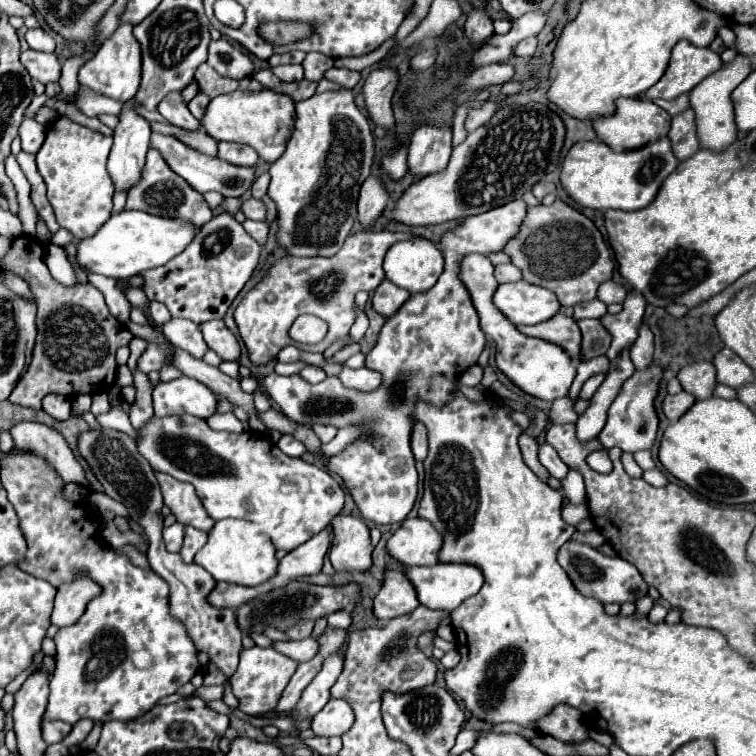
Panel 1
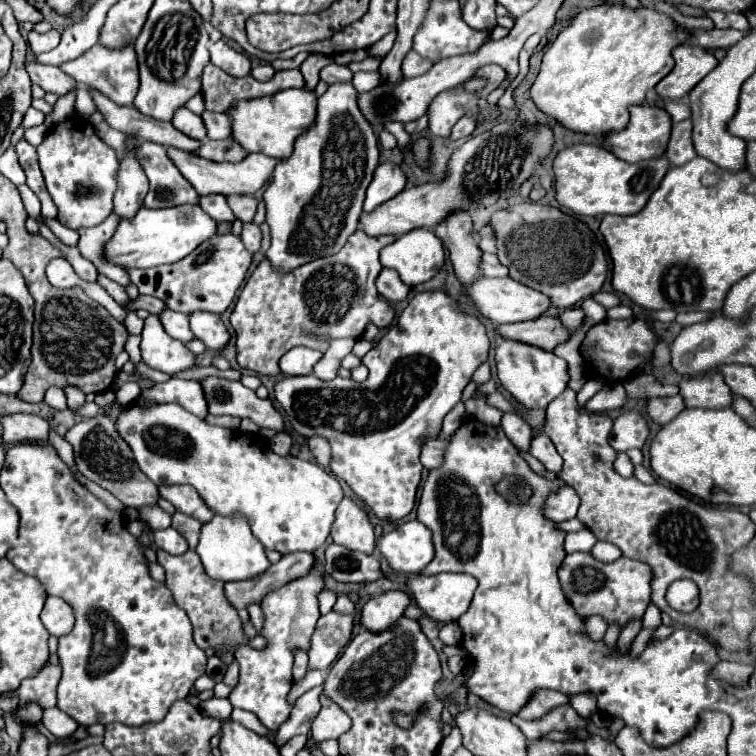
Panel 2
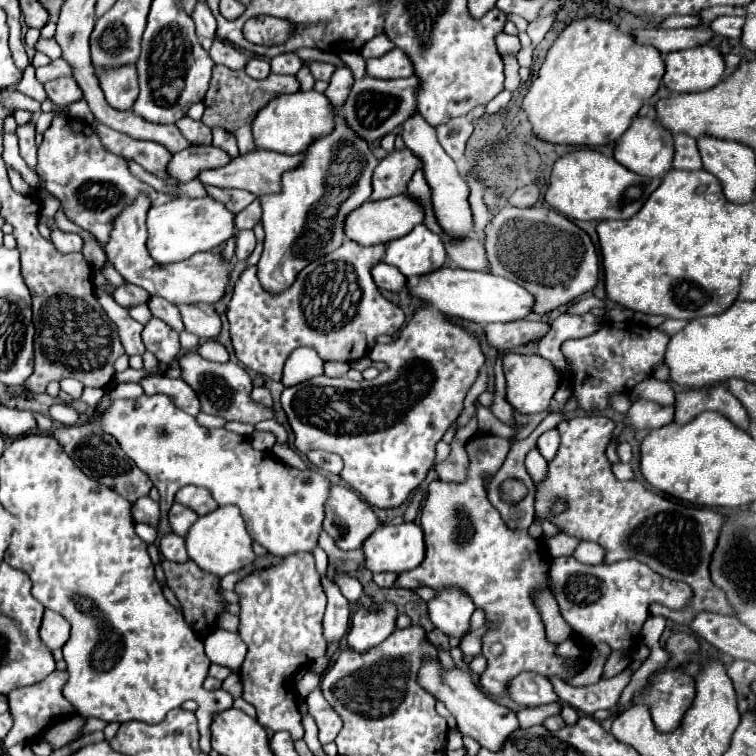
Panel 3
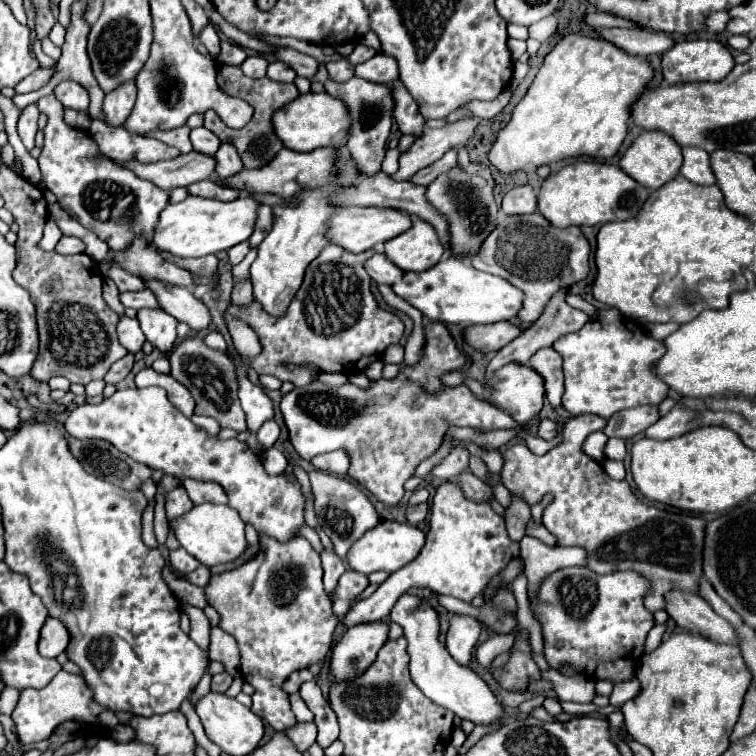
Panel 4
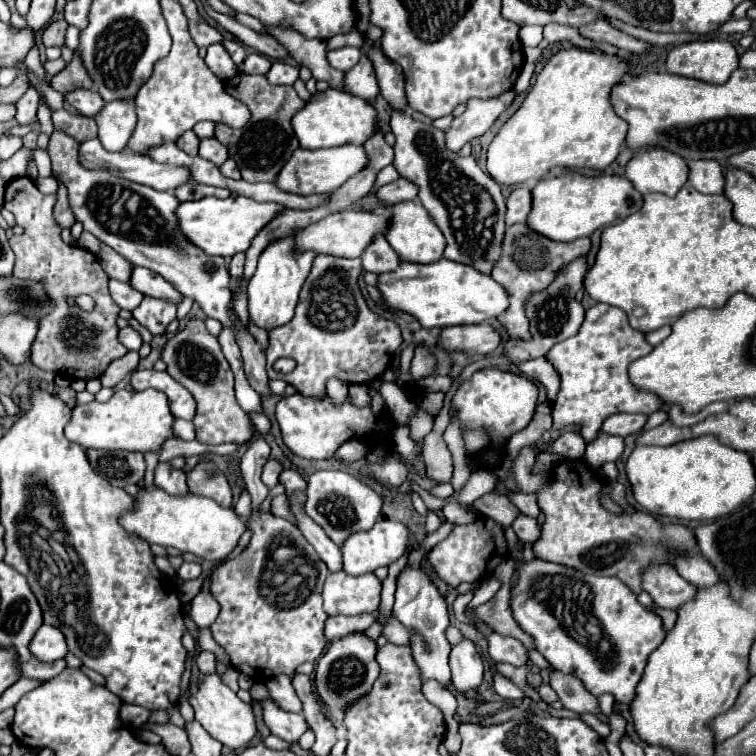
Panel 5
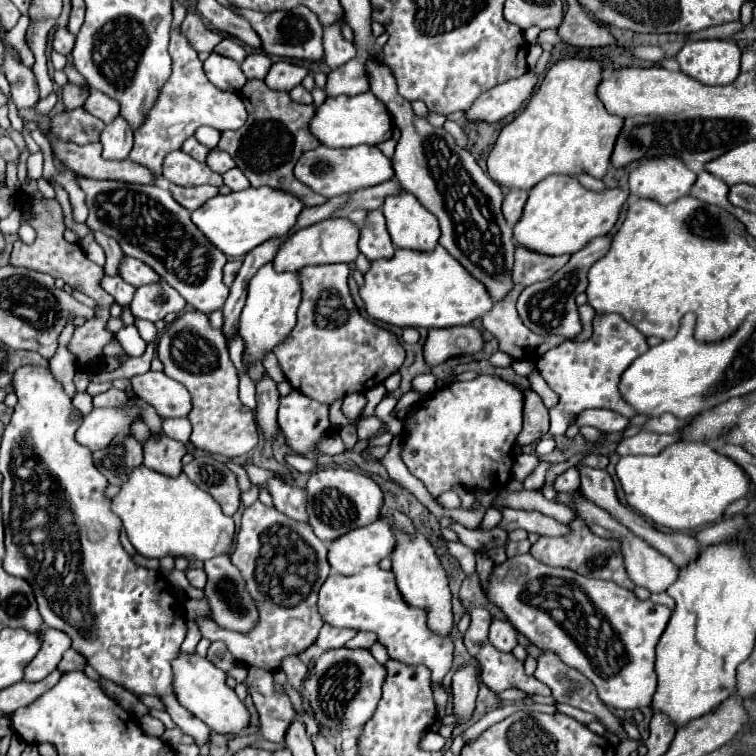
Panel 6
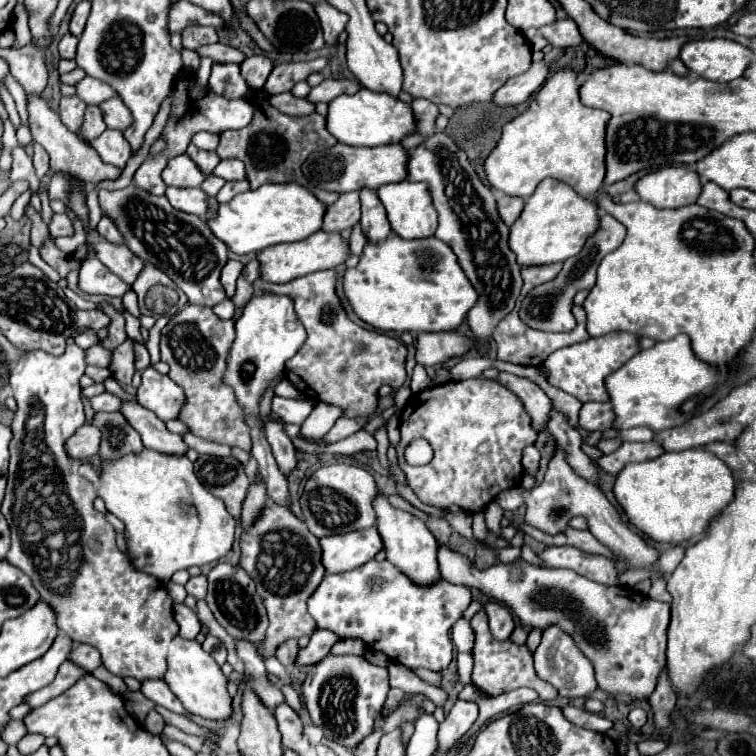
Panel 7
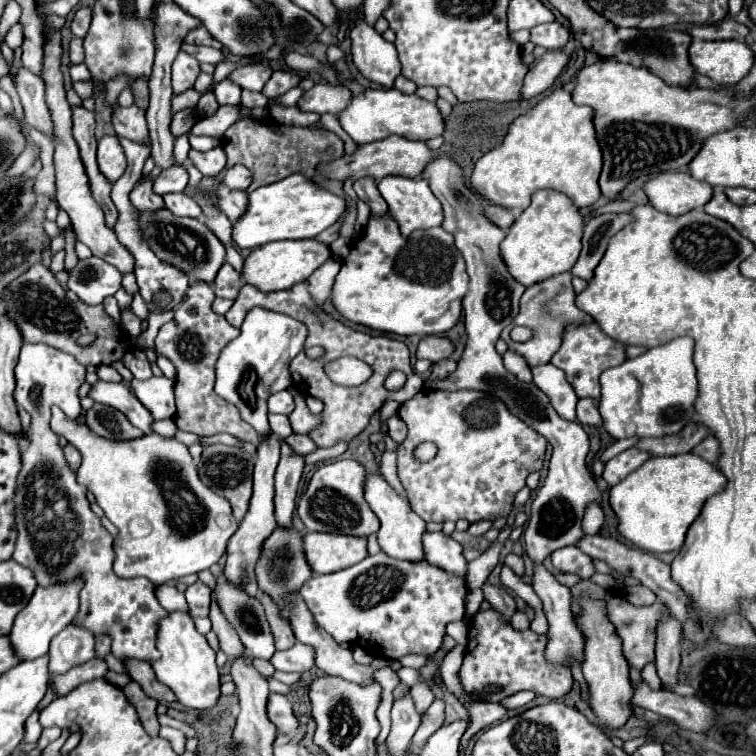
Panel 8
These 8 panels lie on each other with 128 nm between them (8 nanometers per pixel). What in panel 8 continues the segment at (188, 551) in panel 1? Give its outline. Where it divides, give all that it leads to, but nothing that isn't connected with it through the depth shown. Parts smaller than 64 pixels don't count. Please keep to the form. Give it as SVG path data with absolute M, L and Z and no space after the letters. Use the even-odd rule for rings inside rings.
M100 380L98 384L92 386L90 398L94 398L100 404L106 404L106 406L112 406L112 408L120 410L144 434L154 434L152 414L140 404L140 400L130 392L130 388L124 382L108 384L108 382Z

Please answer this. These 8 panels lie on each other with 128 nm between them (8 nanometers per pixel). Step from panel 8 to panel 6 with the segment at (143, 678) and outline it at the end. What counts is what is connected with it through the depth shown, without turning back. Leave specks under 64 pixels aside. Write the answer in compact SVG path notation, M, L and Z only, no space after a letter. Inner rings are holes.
M164 696L162 702L166 704L166 712L170 714L170 718L174 720L174 724L188 736L192 736L196 740L196 746L206 746L210 744L210 728L196 720L196 716L192 716L186 708L182 708L176 700L176 696Z

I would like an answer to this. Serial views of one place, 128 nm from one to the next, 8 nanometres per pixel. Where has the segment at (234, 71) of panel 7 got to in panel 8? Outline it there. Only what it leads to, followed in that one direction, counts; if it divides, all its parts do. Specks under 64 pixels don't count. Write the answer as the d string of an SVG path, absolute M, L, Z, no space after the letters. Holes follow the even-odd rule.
M224 78L222 82L218 82L214 86L214 96L218 100L218 104L240 104L240 86L234 84L230 78Z

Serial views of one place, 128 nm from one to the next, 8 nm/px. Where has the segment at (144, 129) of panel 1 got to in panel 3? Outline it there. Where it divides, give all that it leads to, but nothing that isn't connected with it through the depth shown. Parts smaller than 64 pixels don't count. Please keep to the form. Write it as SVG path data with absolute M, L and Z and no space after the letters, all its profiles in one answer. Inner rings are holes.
M146 194L138 196L132 204L128 204L116 218L114 228L110 232L110 240L104 246L108 260L112 266L130 282L140 288L144 288L150 296L160 296L174 306L182 304L216 304L226 294L230 274L234 270L234 264L230 260L224 260L222 254L214 252L198 252L190 256L188 260L176 262L176 264L156 264L146 248L148 233L146 228L146 212L150 208L150 198Z

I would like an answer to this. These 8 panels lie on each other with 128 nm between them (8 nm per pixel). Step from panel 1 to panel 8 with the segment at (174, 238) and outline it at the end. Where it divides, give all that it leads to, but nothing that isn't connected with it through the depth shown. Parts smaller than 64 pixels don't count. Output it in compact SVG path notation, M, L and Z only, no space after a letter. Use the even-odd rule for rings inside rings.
M292 174L274 184L260 186L248 196L246 212L232 226L232 240L236 248L254 250L274 240L316 238L322 230L326 230L340 218L344 208L346 204L342 198L318 188L302 174Z

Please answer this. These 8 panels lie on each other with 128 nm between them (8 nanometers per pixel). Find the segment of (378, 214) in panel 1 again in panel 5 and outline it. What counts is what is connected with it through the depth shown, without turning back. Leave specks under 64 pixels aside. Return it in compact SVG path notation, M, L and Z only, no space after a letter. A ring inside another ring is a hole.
M508 90L492 100L478 100L478 98L468 100L466 112L462 116L456 116L450 128L444 132L446 148L458 152L470 140L482 136L494 124L494 120L506 110L506 106L514 100L514 96L516 92Z

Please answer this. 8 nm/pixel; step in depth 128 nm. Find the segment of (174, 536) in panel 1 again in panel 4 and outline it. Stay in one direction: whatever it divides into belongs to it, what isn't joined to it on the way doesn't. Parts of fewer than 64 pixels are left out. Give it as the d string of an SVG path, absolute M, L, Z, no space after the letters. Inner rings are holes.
M176 548L176 550L170 550L170 566L176 568L178 572L184 572L184 574L190 574L192 570L198 568L198 560L194 556L190 556L188 552L184 552L184 548Z

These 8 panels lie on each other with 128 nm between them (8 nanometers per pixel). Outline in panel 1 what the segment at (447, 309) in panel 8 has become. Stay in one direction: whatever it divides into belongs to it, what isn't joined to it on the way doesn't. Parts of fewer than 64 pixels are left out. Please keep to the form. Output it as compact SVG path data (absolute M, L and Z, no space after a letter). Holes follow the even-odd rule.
M524 280L500 284L494 294L494 304L516 326L540 324L560 312L560 302L554 292L532 286Z

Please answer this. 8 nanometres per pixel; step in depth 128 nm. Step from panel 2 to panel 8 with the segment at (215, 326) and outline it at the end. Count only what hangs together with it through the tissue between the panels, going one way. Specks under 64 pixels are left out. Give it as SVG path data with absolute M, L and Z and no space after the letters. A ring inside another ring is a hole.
M50 32L48 40L46 40L46 58L44 58L44 82L46 82L46 104L52 112L52 120L56 126L56 152L54 152L54 166L56 166L56 200L60 204L62 210L68 212L70 216L70 224L78 236L80 242L84 242L94 256L102 258L104 262L108 262L110 266L114 266L120 274L128 274L134 272L134 258L128 252L128 248L124 248L120 244L120 240L116 238L114 230L110 230L104 224L104 214L100 210L100 206L94 202L92 194L90 194L90 184L88 184L88 176L84 170L84 164L80 160L80 152L76 142L72 140L72 112L70 112L70 104L66 100L66 90L62 86L62 72L60 72L60 32Z

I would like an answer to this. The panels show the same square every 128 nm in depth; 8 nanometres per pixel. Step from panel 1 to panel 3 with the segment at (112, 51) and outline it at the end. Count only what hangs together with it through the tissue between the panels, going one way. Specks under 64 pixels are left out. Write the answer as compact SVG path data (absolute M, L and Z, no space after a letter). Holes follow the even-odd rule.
M58 58L58 60L50 62L48 66L36 68L36 78L38 78L42 84L48 82L48 80L60 78L60 76L72 76L72 66L70 66L64 58ZM124 64L118 68L96 68L94 74L100 80L100 88L112 108L130 110L138 96L138 76L134 64Z

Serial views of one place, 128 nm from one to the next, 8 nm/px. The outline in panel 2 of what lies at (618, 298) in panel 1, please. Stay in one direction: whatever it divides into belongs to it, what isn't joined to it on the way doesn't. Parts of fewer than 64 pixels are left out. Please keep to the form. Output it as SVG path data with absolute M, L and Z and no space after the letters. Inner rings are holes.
M596 292L596 296L592 296L598 304L602 304L604 308L612 308L612 306L618 306L620 300L614 292Z

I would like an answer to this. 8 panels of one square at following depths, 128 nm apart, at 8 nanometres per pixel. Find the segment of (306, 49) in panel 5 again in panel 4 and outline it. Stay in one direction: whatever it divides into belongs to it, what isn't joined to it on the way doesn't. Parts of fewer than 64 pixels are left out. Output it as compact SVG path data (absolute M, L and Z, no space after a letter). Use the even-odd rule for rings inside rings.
M352 78L348 84L336 84L332 80L326 80L326 92L338 100L342 100L348 108L350 116L350 138L348 138L348 150L354 156L358 168L364 176L372 176L380 170L382 158L386 154L386 140L390 136L392 118L394 118L394 96L390 84L376 84L362 78Z

